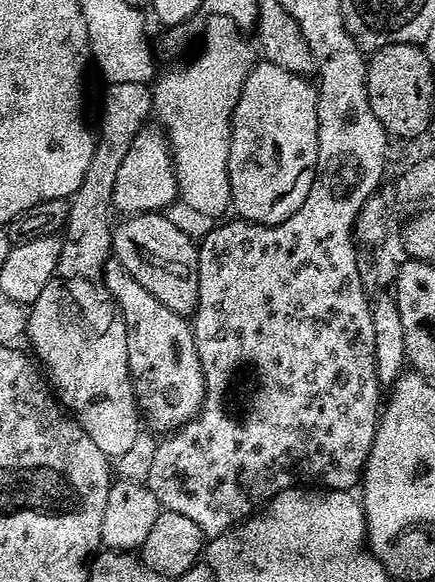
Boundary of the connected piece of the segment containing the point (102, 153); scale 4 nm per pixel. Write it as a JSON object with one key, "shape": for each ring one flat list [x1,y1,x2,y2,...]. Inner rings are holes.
{"shape":[[110,82,103,88,94,156,90,156,90,168,86,168,86,176,82,176,78,192,74,192,68,199,68,222,62,231,58,268,54,268,54,276,50,276,46,288,42,288,38,300,34,300,27,311,26,338,32,341,31,353,38,359,47,381,54,387,55,397,61,407,80,423,86,436,90,436,90,440,102,448,109,460,115,460,133,446,142,431,142,415,136,404,136,393,130,376,126,324,112,293,104,283,104,263,109,261,112,254,112,197,114,183,118,180,118,168,153,109,152,86,147,82]]}

